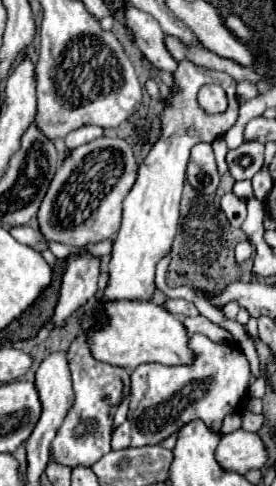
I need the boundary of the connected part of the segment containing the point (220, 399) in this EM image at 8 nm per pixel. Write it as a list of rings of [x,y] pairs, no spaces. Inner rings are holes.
[[[193,334],[189,338],[193,352],[191,364],[163,366],[163,364],[141,364],[131,374],[131,408],[129,408],[129,438],[131,446],[159,444],[163,438],[175,434],[183,422],[201,418],[213,430],[219,430],[227,414],[239,412],[239,402],[247,394],[251,380],[251,368],[245,354],[229,344],[217,344],[205,334]]]

